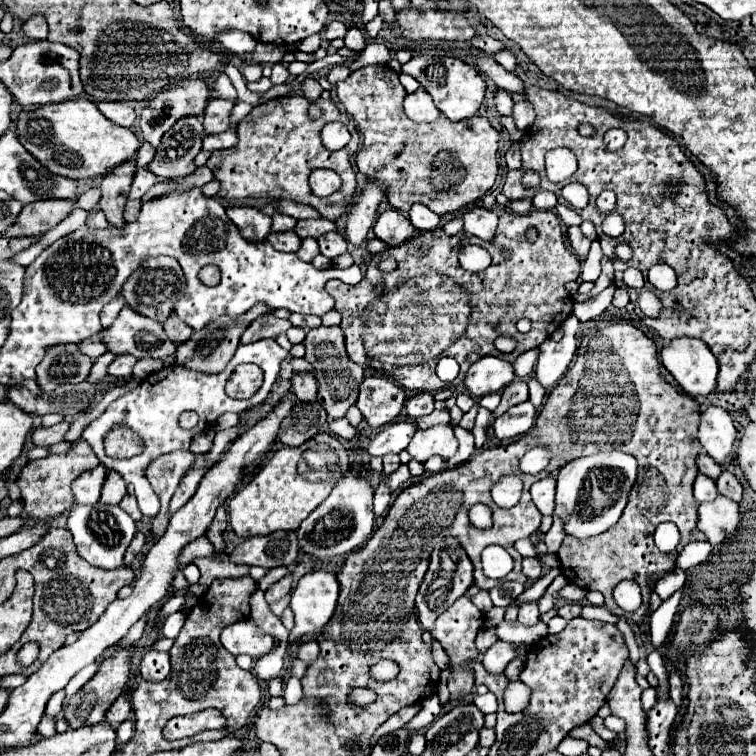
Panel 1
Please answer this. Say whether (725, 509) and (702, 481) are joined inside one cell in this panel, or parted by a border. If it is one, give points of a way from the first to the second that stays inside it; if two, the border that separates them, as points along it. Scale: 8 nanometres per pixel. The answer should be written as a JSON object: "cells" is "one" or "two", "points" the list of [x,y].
{"cells":"two","points":[[699,503],[715,500],[719,495]]}

